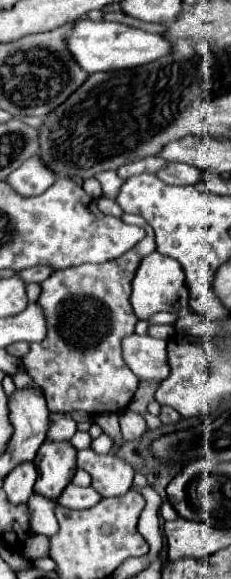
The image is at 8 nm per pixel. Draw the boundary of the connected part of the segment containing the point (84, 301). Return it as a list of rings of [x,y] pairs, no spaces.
[[[124,214],[122,220],[126,224],[142,226],[146,230],[146,236],[134,248],[130,248],[120,258],[104,264],[80,264],[66,270],[54,270],[52,276],[46,282],[42,282],[42,294],[36,304],[44,312],[48,334],[42,342],[30,344],[30,350],[22,358],[22,364],[28,376],[42,388],[48,410],[54,414],[70,410],[86,410],[92,416],[102,412],[122,412],[130,404],[130,398],[138,388],[136,374],[128,368],[128,364],[122,358],[120,342],[124,336],[130,336],[134,332],[134,324],[138,322],[130,306],[130,282],[134,278],[140,260],[152,254],[156,250],[156,244],[154,244],[154,230],[146,224],[146,220],[142,220],[136,214]]]

